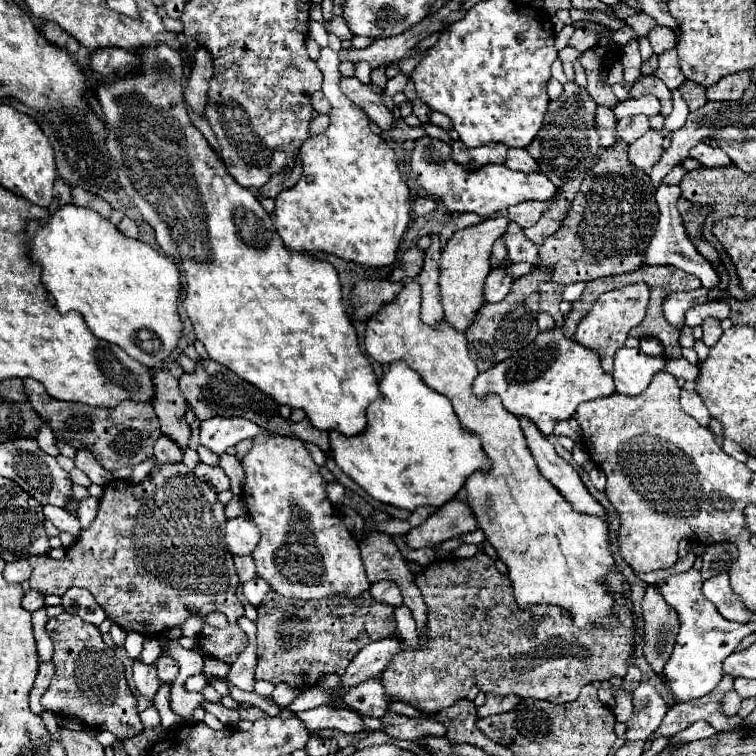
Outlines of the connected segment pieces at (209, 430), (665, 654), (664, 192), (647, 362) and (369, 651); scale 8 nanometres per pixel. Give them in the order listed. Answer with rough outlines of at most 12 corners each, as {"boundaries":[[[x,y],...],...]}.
{"boundaries":[[[247,419],[201,421],[201,445],[223,455],[253,435],[273,435]],[[649,585],[641,607],[643,657],[663,679],[679,617]],[[665,183],[655,193],[659,225],[645,253],[645,265],[673,265],[719,283],[711,263],[685,235],[677,211],[679,187]],[[621,347],[613,379],[619,393],[641,393],[671,357]],[[397,633],[365,645],[341,677],[353,687],[385,671],[401,649]]]}

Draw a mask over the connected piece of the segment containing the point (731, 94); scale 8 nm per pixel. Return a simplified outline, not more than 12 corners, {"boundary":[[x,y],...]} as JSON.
{"boundary":[[751,71],[725,75],[707,101],[733,101],[751,85]]}

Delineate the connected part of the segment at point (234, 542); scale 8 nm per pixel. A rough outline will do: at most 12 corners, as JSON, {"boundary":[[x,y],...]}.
{"boundary":[[249,515],[227,521],[233,555],[251,555],[259,527]]}

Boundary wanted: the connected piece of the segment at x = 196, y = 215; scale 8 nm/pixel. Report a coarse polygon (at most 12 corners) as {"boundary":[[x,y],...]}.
{"boundary":[[183,59],[97,89],[213,361],[367,427],[335,267],[287,251],[187,117]]}

